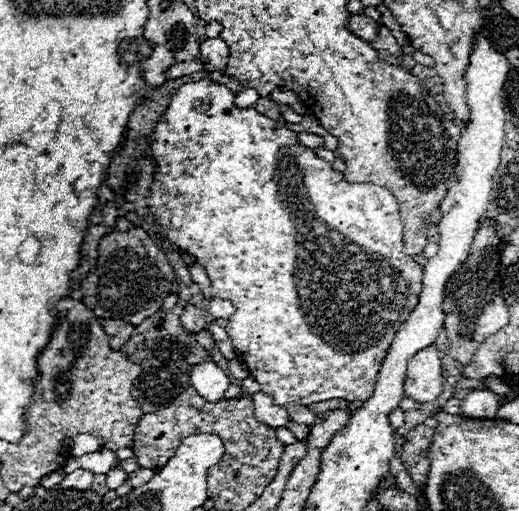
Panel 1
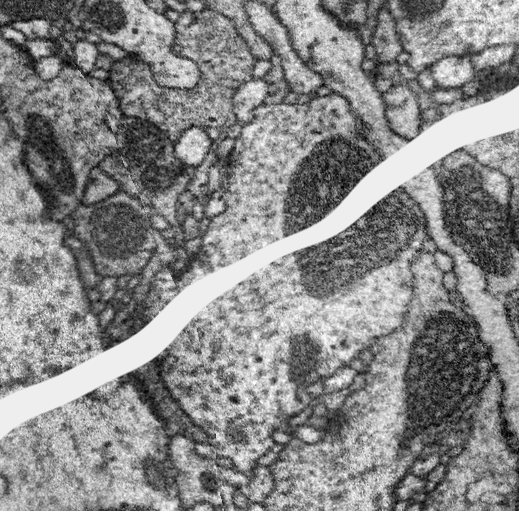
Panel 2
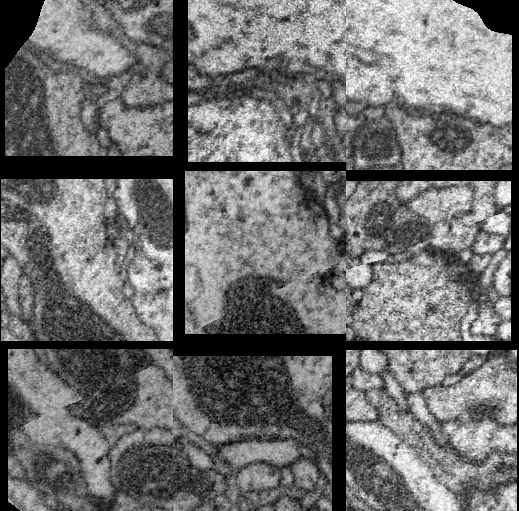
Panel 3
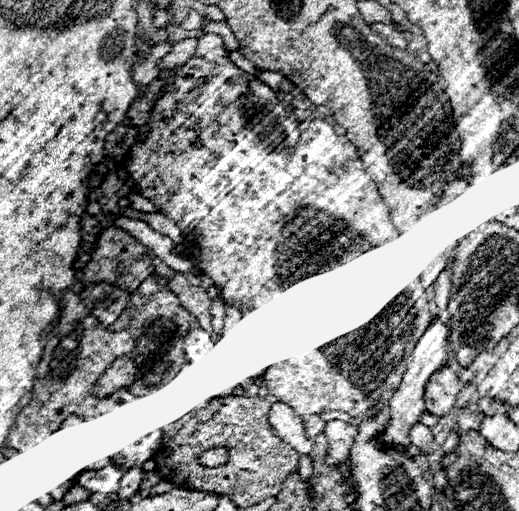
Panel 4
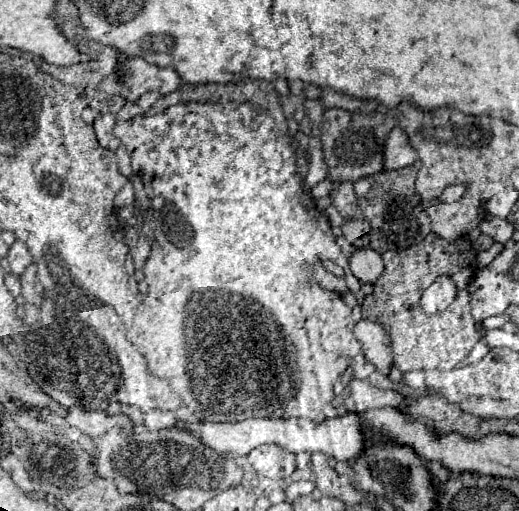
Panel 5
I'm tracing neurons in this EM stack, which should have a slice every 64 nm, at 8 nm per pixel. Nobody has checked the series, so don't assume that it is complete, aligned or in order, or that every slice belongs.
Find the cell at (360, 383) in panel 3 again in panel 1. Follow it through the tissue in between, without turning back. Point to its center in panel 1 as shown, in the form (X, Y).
(299, 413)

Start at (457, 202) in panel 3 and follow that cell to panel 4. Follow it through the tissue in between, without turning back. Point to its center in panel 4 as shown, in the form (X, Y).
(120, 375)

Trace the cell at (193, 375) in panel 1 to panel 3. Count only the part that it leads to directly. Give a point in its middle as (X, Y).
(357, 273)

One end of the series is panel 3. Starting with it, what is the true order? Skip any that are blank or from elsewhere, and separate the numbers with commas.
3, 4, 5, 2, 1

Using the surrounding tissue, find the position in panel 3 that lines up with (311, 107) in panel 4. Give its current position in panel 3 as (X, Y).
(123, 255)

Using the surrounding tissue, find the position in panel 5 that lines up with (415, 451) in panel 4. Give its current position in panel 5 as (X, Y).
(333, 462)

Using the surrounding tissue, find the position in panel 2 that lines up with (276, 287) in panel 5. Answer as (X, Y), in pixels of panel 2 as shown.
(261, 213)

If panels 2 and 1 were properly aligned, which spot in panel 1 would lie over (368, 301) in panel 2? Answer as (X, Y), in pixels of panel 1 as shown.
(357, 213)

